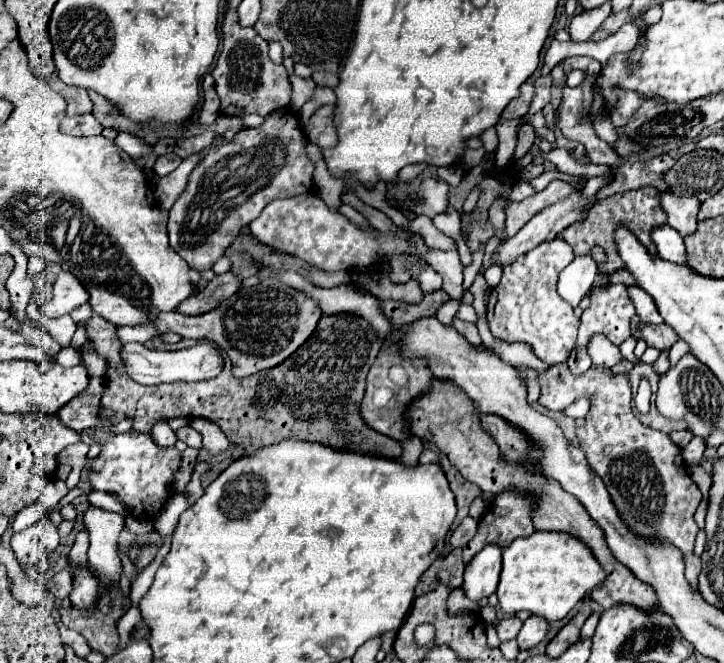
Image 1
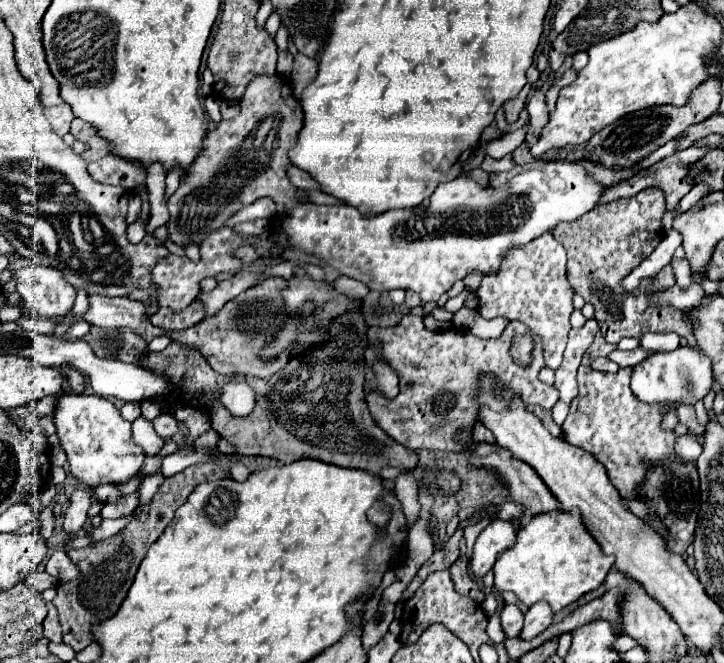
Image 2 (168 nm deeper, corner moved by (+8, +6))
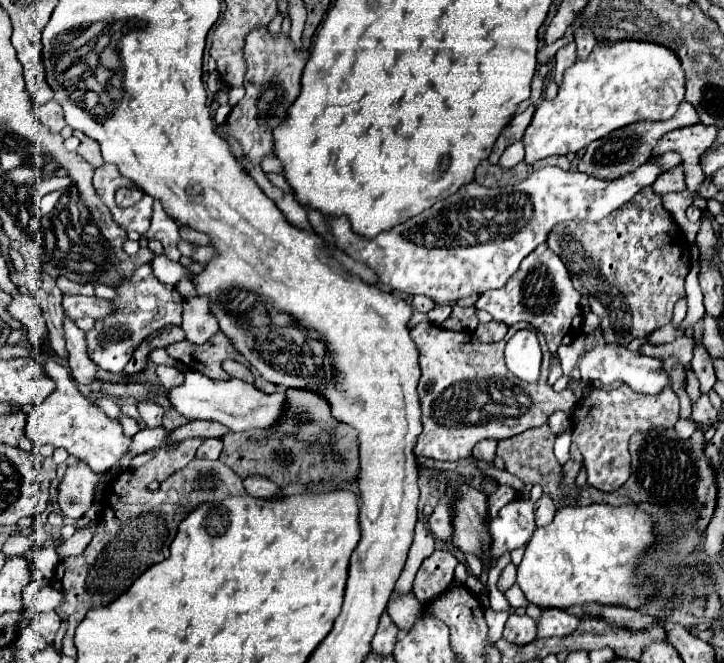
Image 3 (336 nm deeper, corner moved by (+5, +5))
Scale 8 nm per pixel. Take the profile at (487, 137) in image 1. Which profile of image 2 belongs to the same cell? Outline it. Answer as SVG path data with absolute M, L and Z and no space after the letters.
M520 128L518 132L508 132L508 134L504 134L502 138L492 140L492 142L480 146L480 148L482 148L490 158L500 160L500 158L512 154L512 152L514 152L522 142L524 142L524 132L526 132L524 128Z

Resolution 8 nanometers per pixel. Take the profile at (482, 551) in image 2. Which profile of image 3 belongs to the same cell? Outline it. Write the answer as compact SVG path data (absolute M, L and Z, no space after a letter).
M511 501L505 505L499 515L491 521L491 557L499 559L503 553L511 553L527 545L535 531L533 521L533 503L531 501Z

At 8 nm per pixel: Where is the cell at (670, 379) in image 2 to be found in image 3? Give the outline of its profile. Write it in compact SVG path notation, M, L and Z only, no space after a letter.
M597 345L595 349L583 353L583 357L579 361L579 369L581 369L583 381L597 381L599 379L603 385L623 381L635 393L643 393L643 395L659 395L663 389L671 387L671 375L665 371L661 359L631 353L623 345Z

